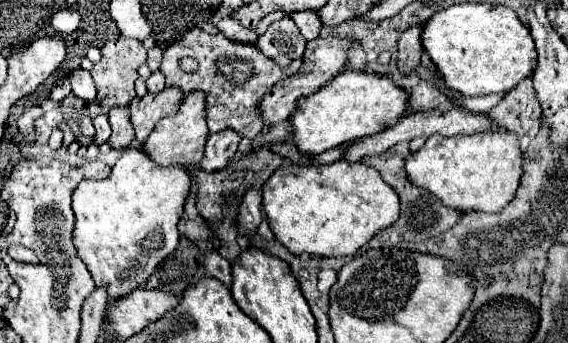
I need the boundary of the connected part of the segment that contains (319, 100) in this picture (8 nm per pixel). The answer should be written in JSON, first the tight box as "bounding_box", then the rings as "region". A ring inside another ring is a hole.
{"bounding_box":[290,69,406,155],"region":[[[346,69],[316,93],[298,99],[296,111],[290,117],[292,141],[302,155],[320,155],[346,141],[368,137],[384,131],[384,127],[392,127],[392,123],[398,123],[406,105],[406,91],[396,87],[388,77]]]}

